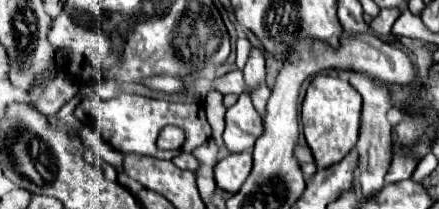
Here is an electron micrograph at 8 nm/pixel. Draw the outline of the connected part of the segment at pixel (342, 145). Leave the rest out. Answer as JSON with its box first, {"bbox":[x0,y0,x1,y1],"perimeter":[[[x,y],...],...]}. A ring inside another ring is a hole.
{"bbox":[301,74,361,168],"perimeter":[[[317,74],[307,88],[301,108],[301,120],[303,134],[309,148],[313,150],[315,162],[327,168],[331,164],[341,162],[357,144],[361,122],[361,96],[347,80],[329,74]]]}

